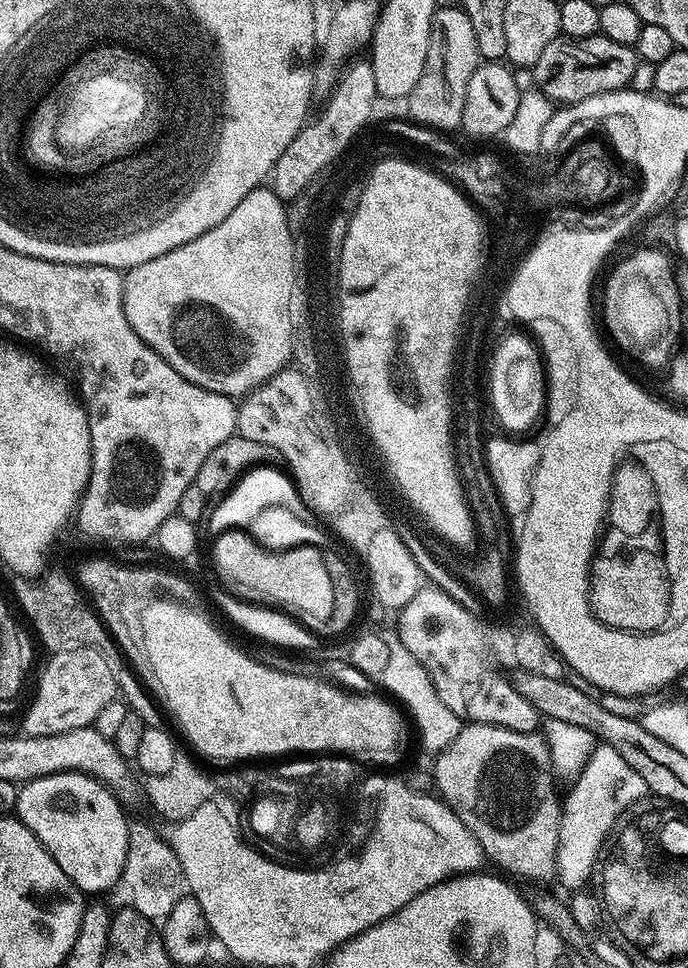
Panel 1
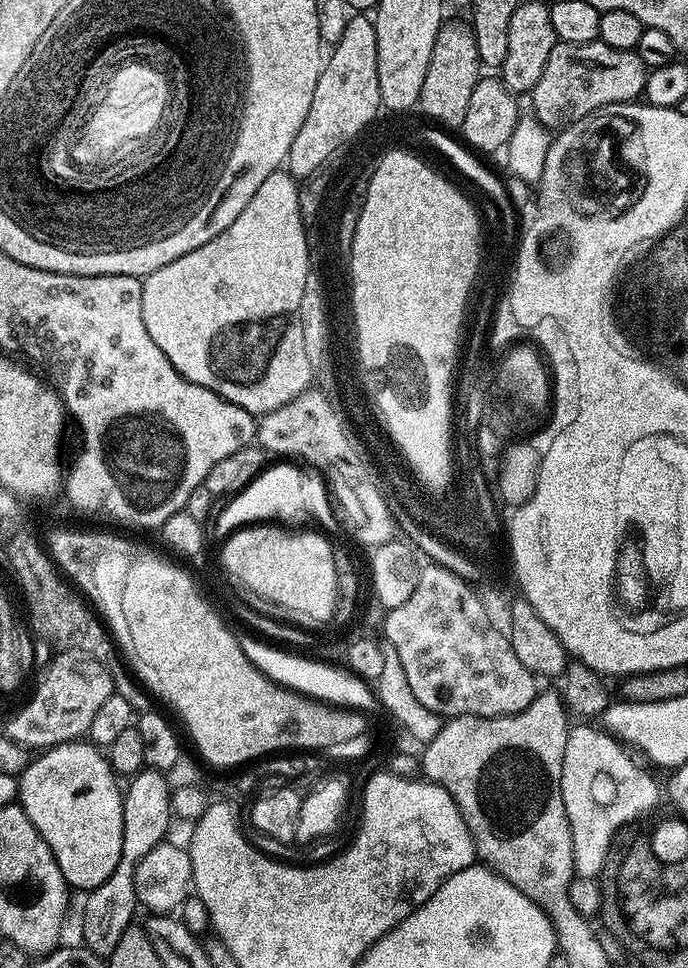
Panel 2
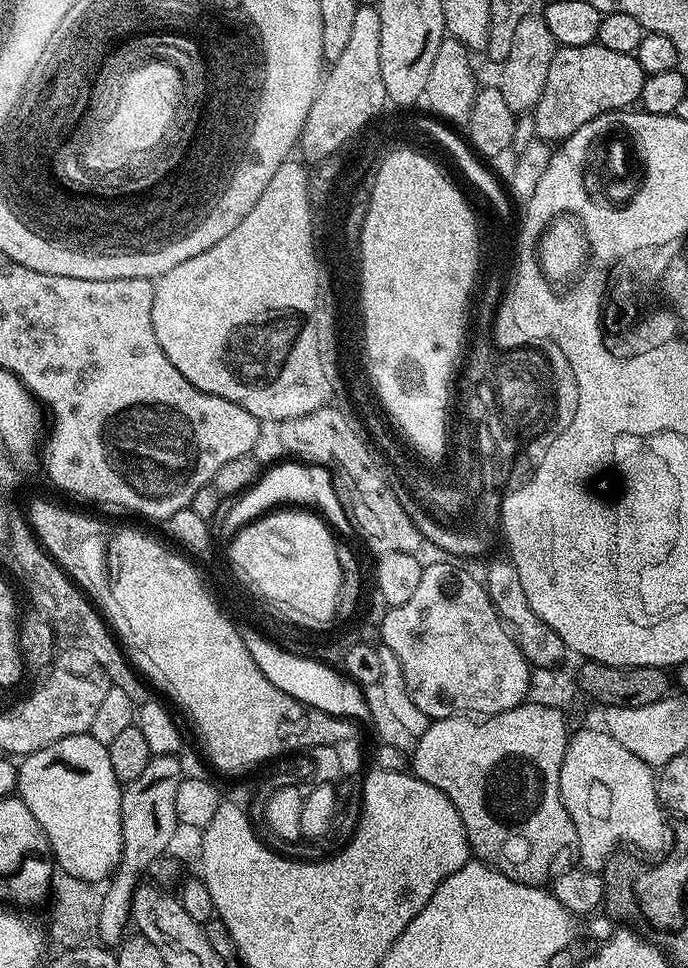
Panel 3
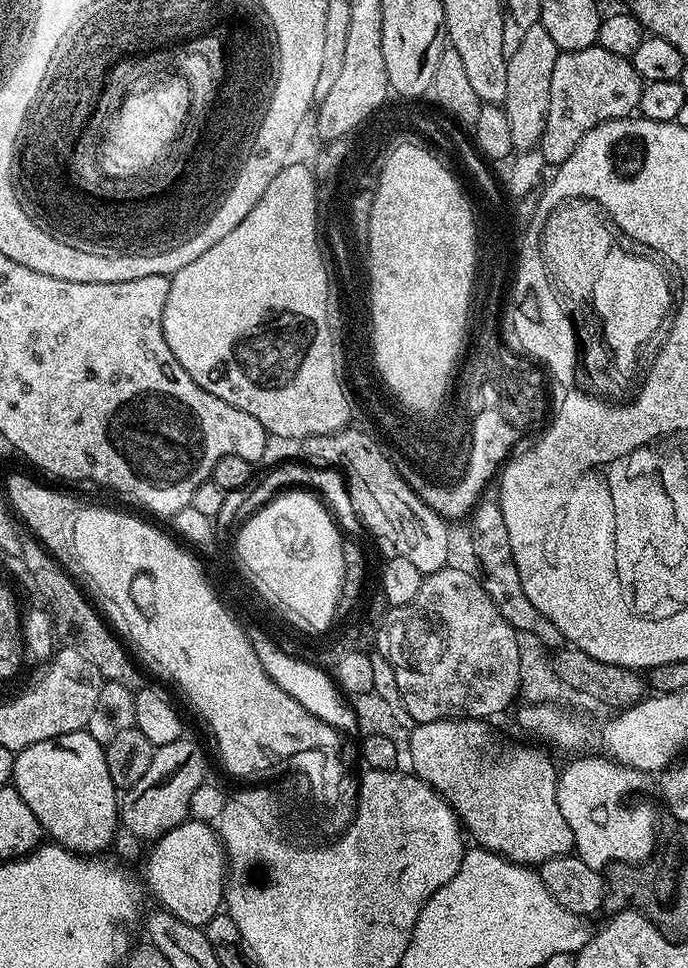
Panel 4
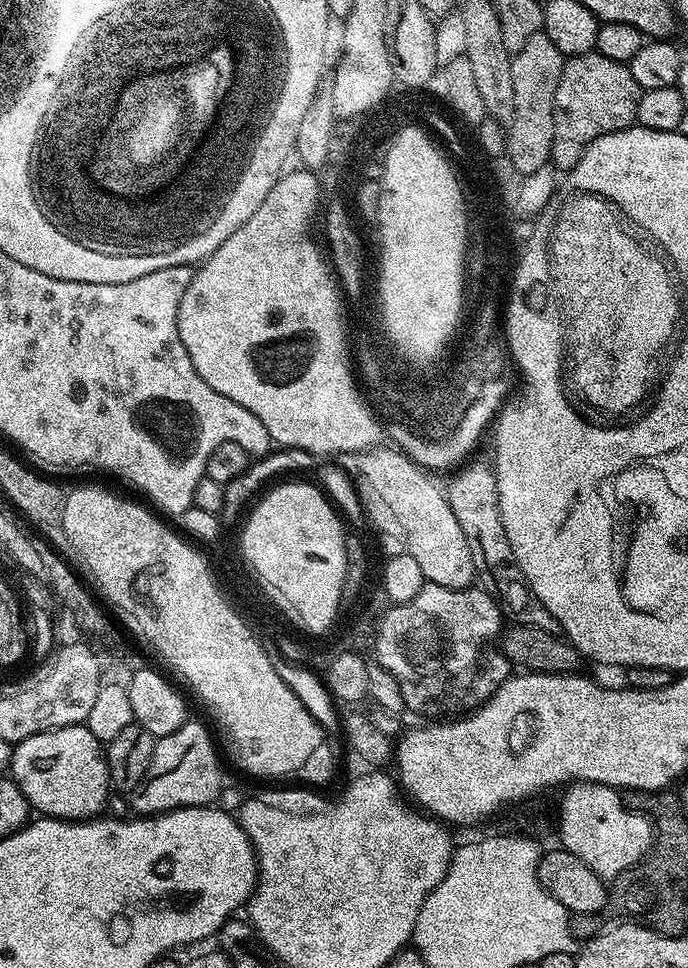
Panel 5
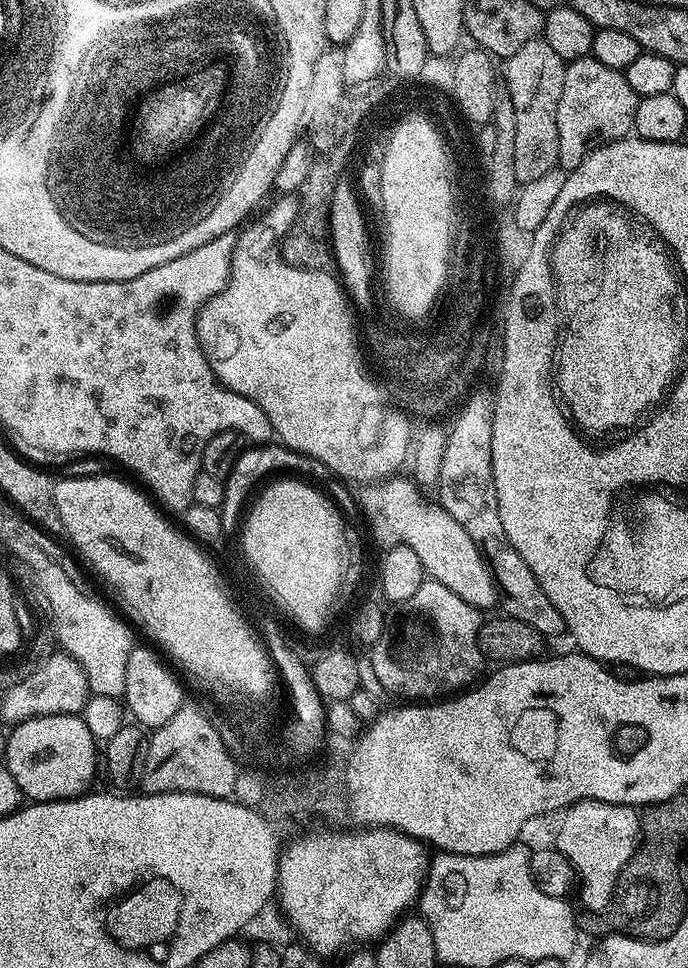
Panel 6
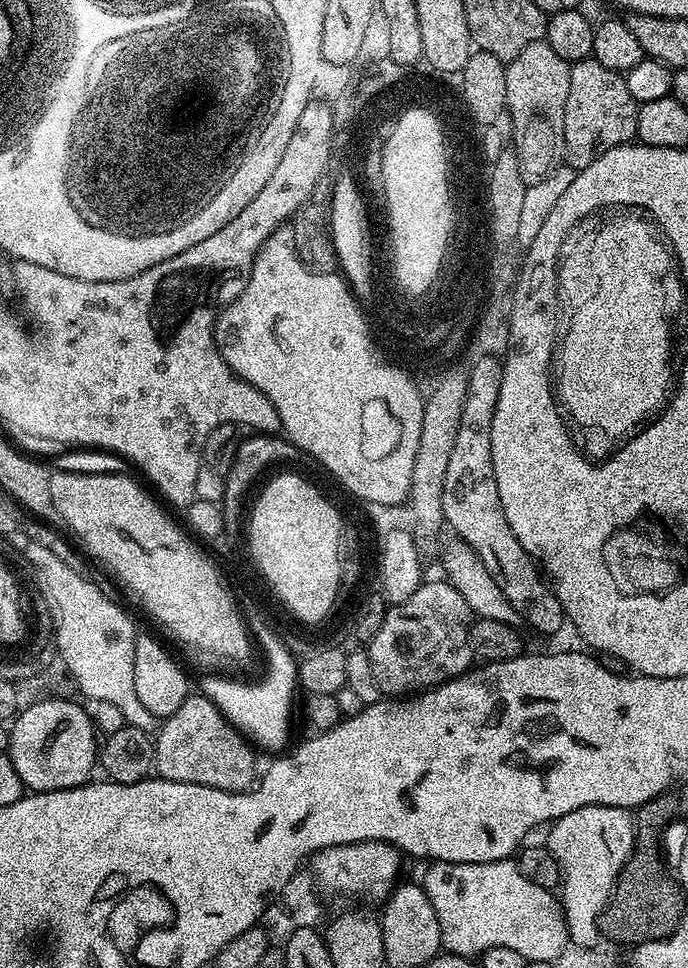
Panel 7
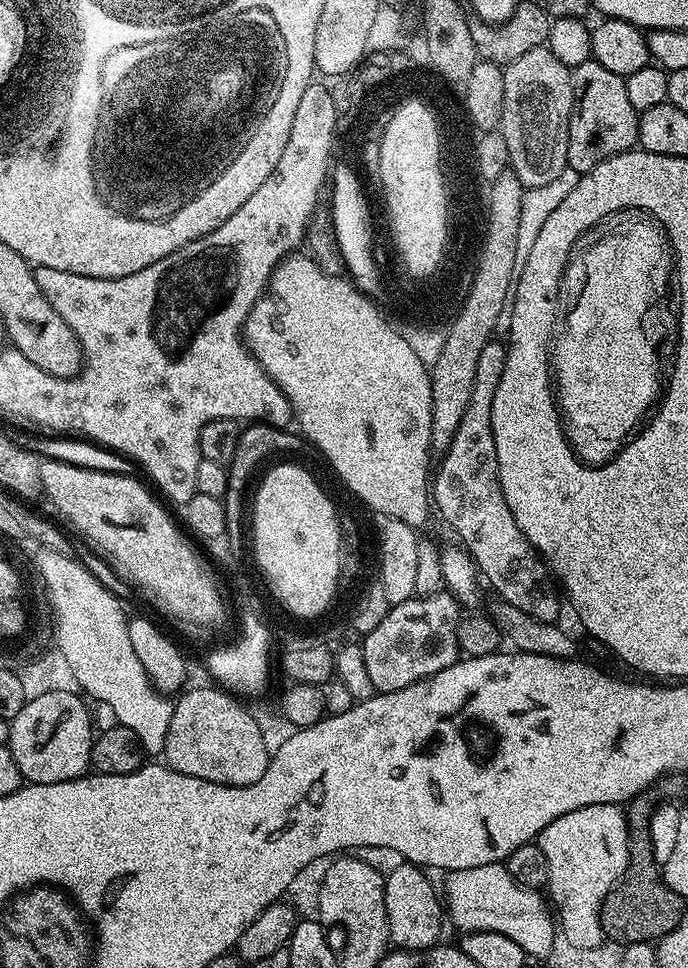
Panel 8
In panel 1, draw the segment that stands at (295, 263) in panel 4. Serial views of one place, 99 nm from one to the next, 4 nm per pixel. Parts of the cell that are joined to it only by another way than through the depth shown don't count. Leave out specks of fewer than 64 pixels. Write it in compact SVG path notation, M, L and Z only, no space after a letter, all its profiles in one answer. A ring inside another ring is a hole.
M271 187L256 188L214 230L150 262L127 269L124 309L130 326L184 380L223 396L244 398L267 383L293 359L294 335L288 331L292 278L288 249L288 208Z

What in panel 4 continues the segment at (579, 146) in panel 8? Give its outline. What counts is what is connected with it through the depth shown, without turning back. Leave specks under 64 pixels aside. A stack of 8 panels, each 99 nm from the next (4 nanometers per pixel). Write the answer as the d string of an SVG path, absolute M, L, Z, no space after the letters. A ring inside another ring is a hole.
M598 46L561 52L550 77L550 110L546 110L546 130L542 130L538 145L545 165L559 166L566 158L576 156L576 148L594 126L631 117L639 109L643 89L644 84L627 56L610 54L610 50Z

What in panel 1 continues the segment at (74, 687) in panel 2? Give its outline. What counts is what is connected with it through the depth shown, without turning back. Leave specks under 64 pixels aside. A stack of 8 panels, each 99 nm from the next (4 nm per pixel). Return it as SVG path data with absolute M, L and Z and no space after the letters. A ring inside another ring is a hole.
M79 648L54 652L47 657L48 665L40 676L40 685L36 688L36 697L24 716L23 735L45 736L46 734L62 734L66 730L78 730L95 725L98 714L106 707L106 702L117 699L116 673L109 657L98 654L93 648Z

